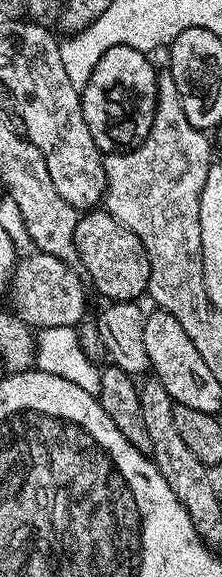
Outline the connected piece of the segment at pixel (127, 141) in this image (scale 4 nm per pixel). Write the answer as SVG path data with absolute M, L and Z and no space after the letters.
M127 45L108 47L108 51L100 55L88 83L80 90L84 123L88 123L88 131L92 131L92 139L103 154L125 153L136 148L148 135L158 106L158 73L150 60L147 54Z

